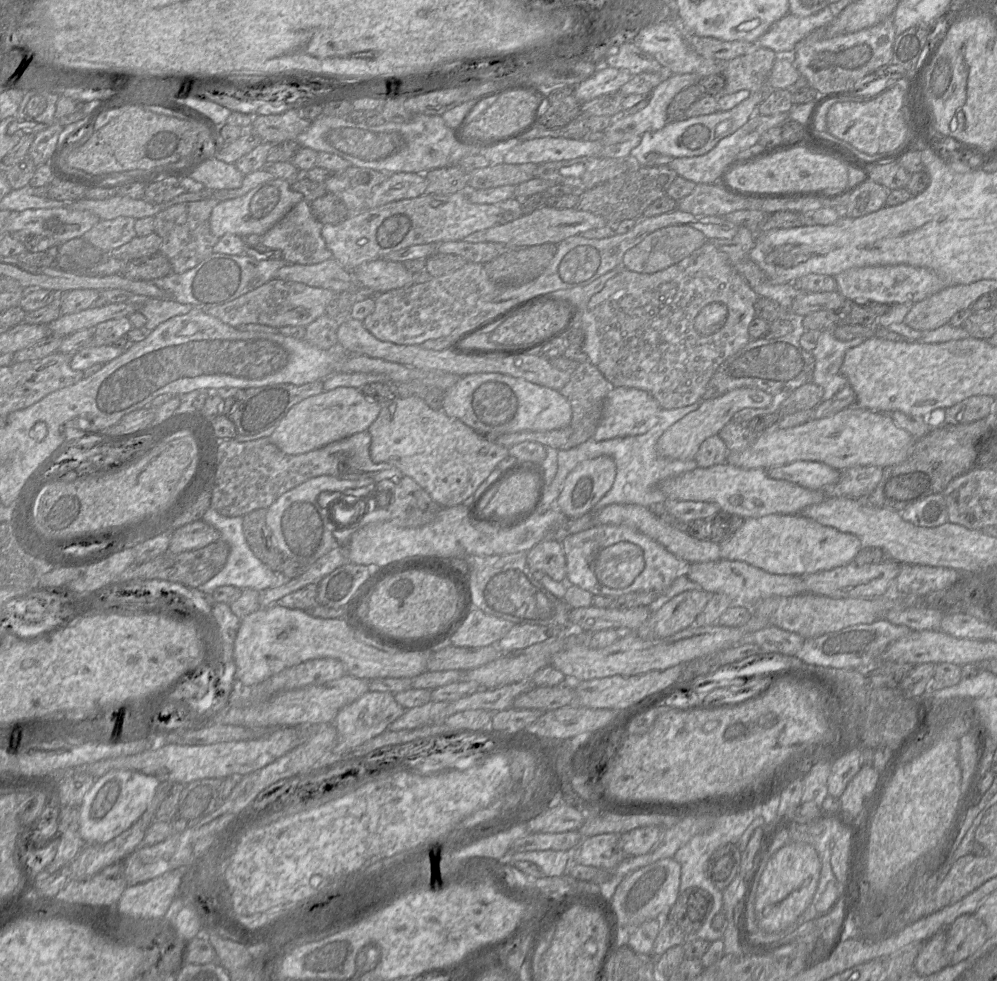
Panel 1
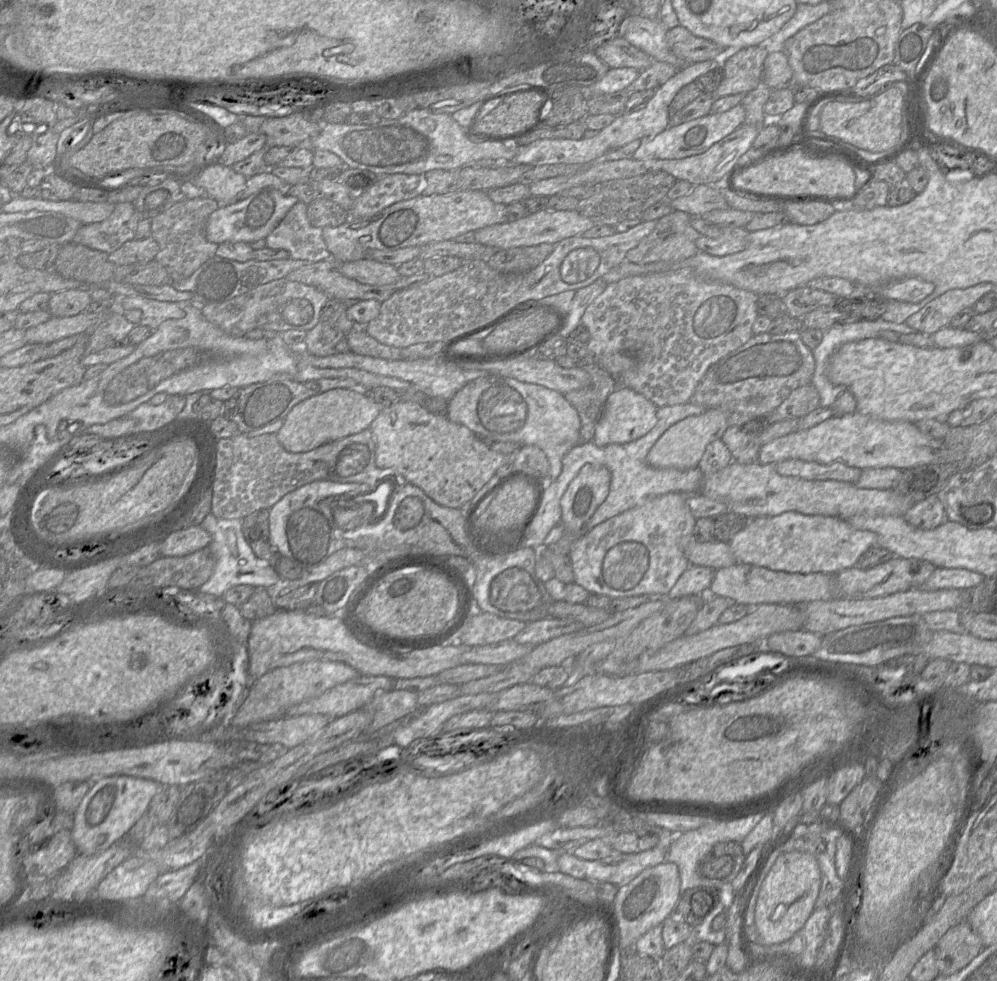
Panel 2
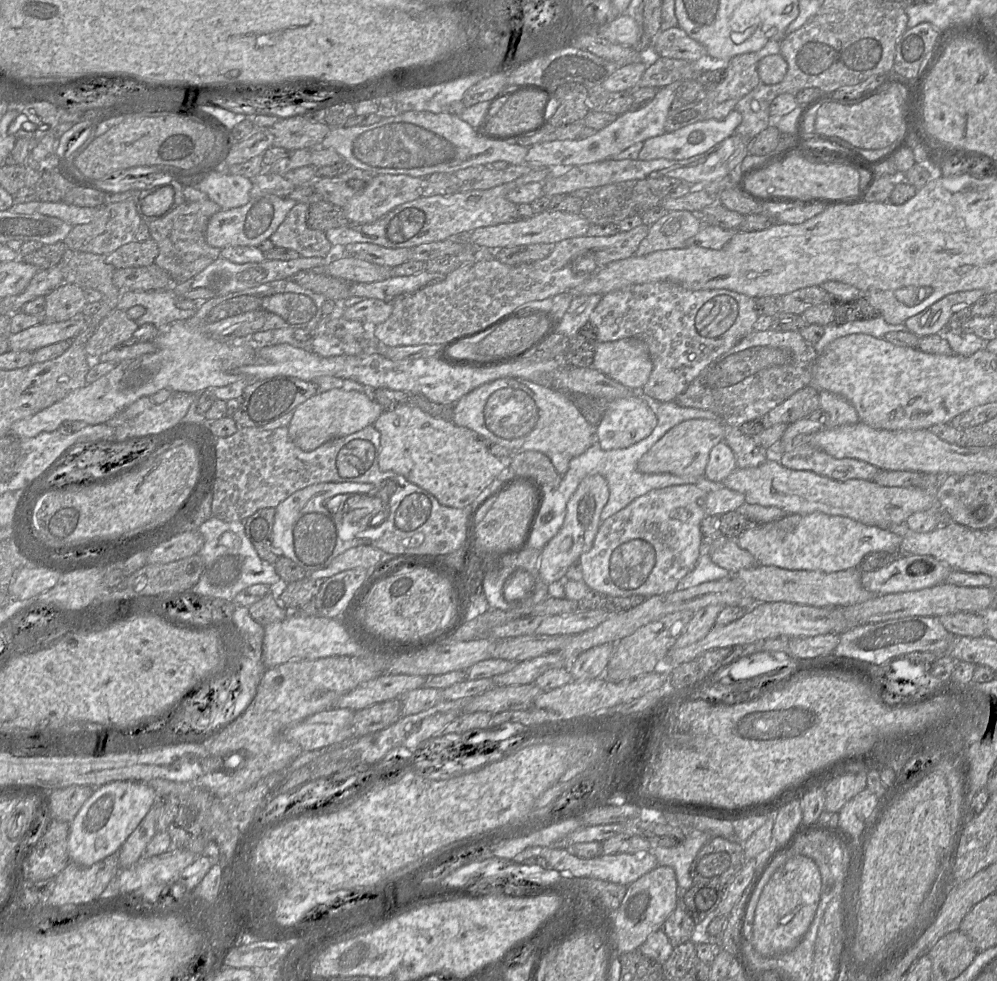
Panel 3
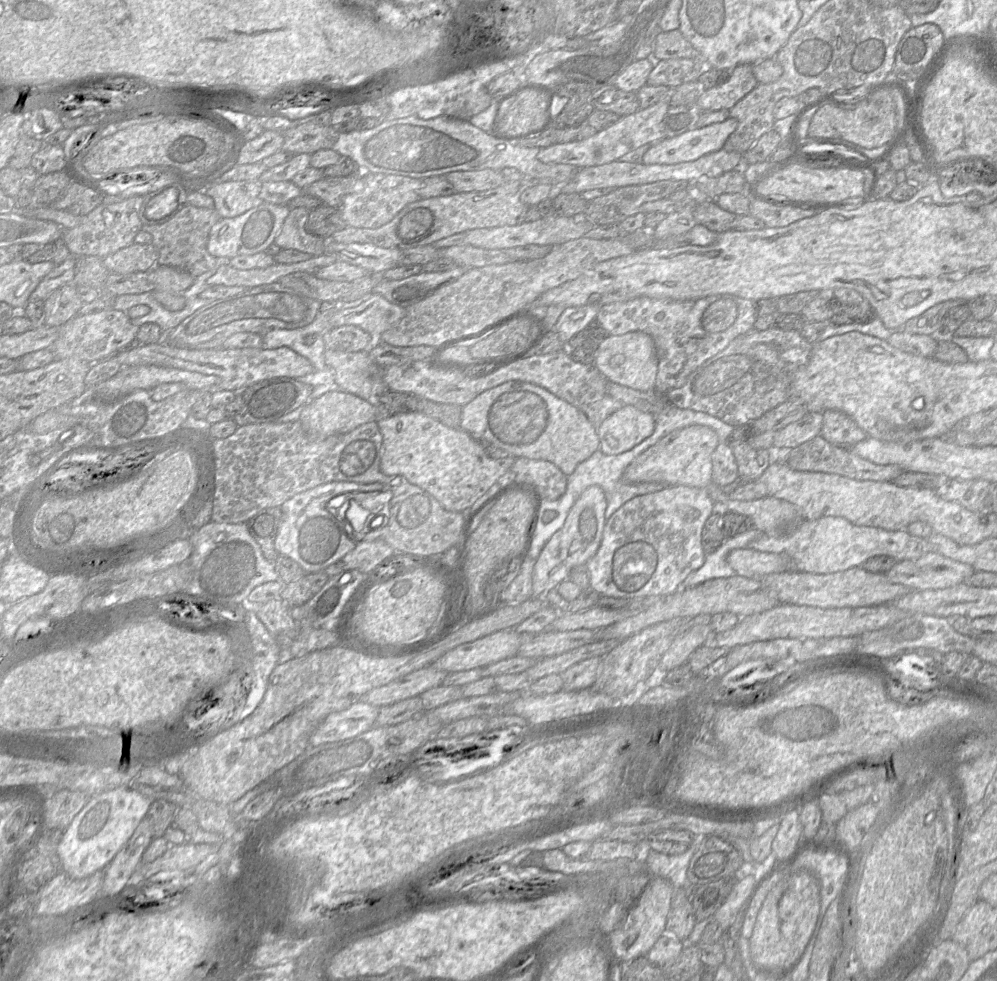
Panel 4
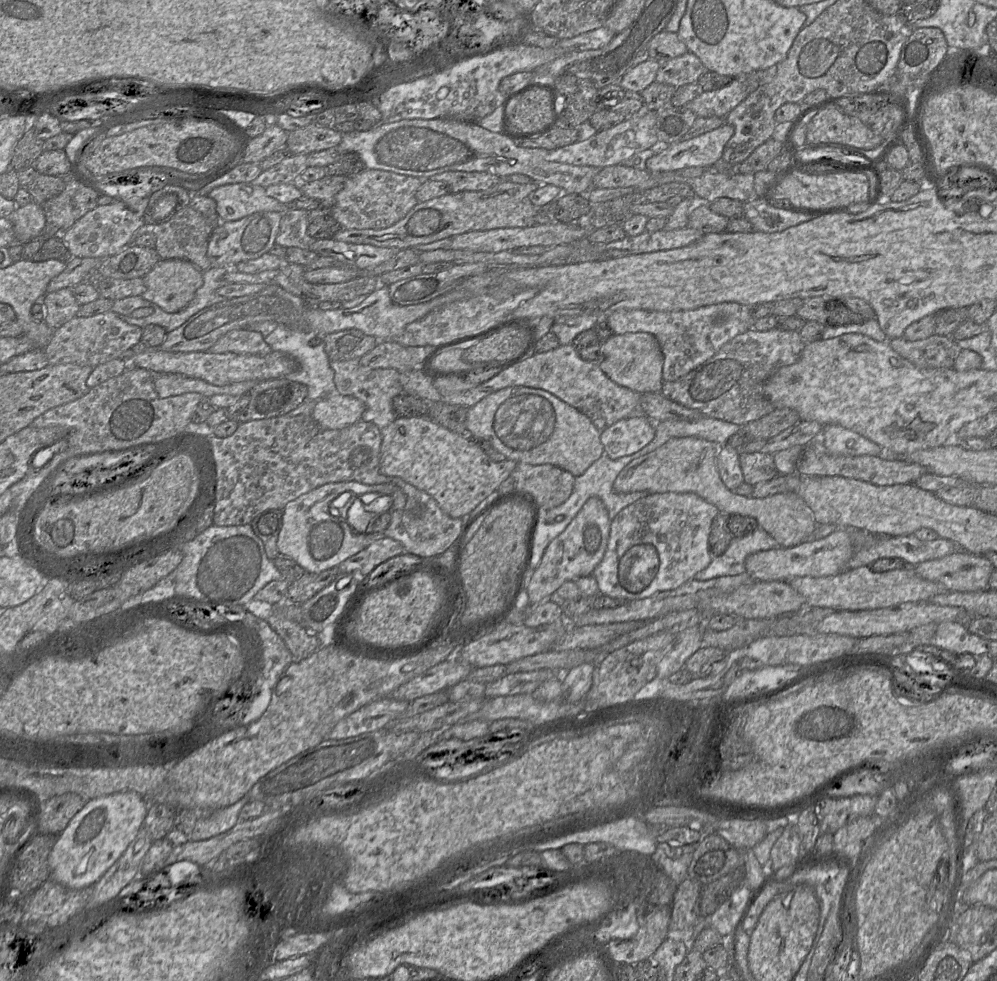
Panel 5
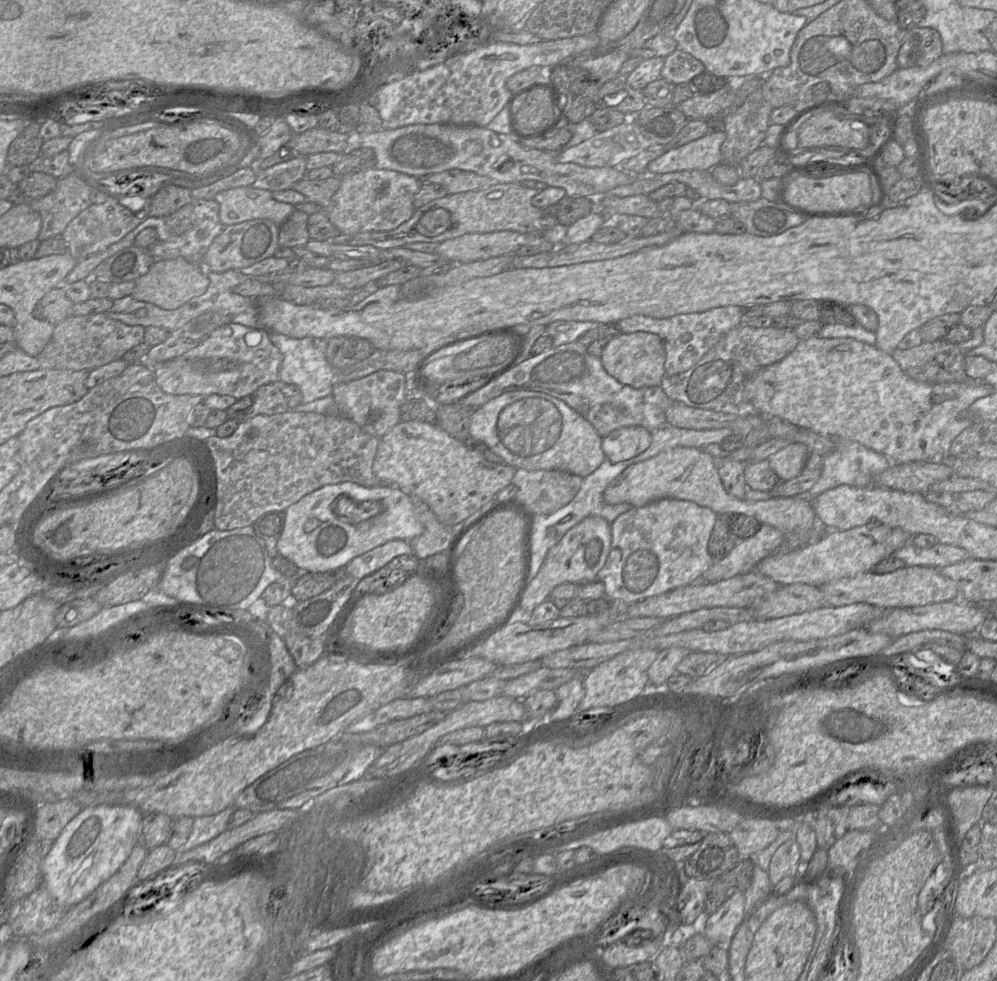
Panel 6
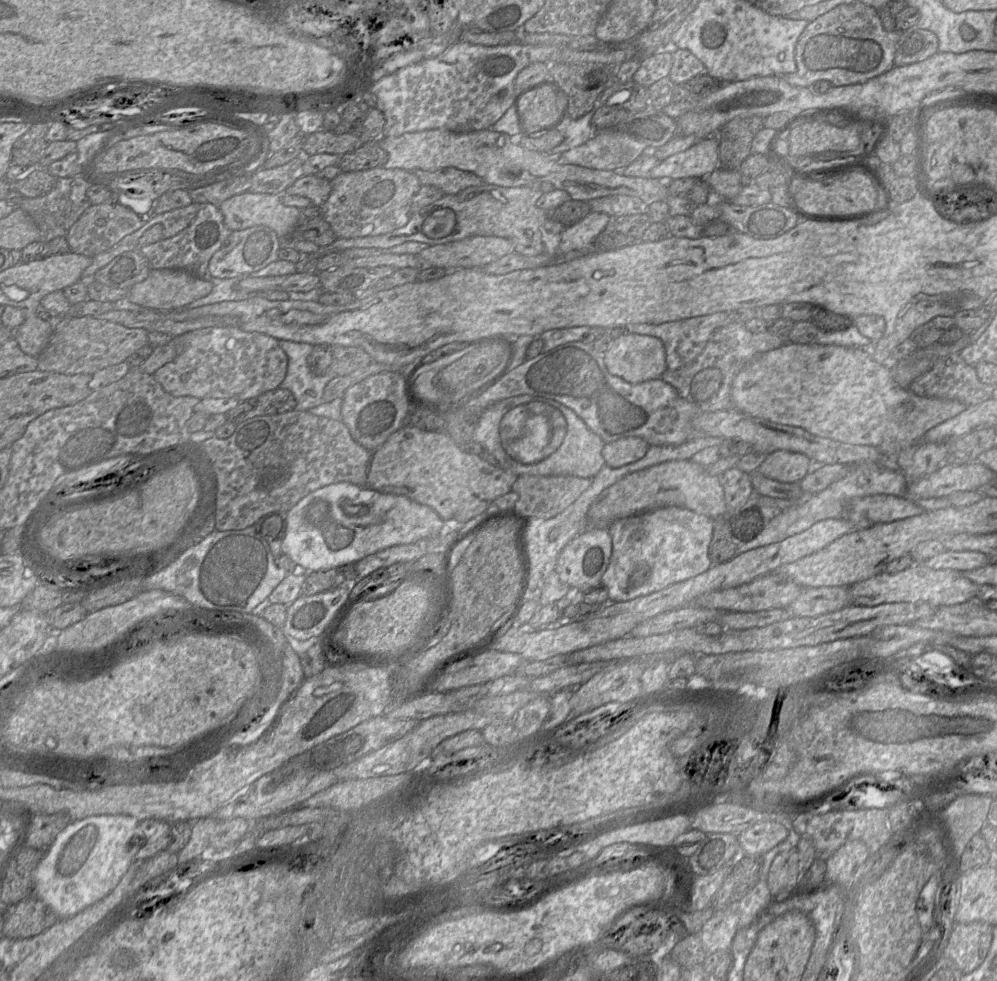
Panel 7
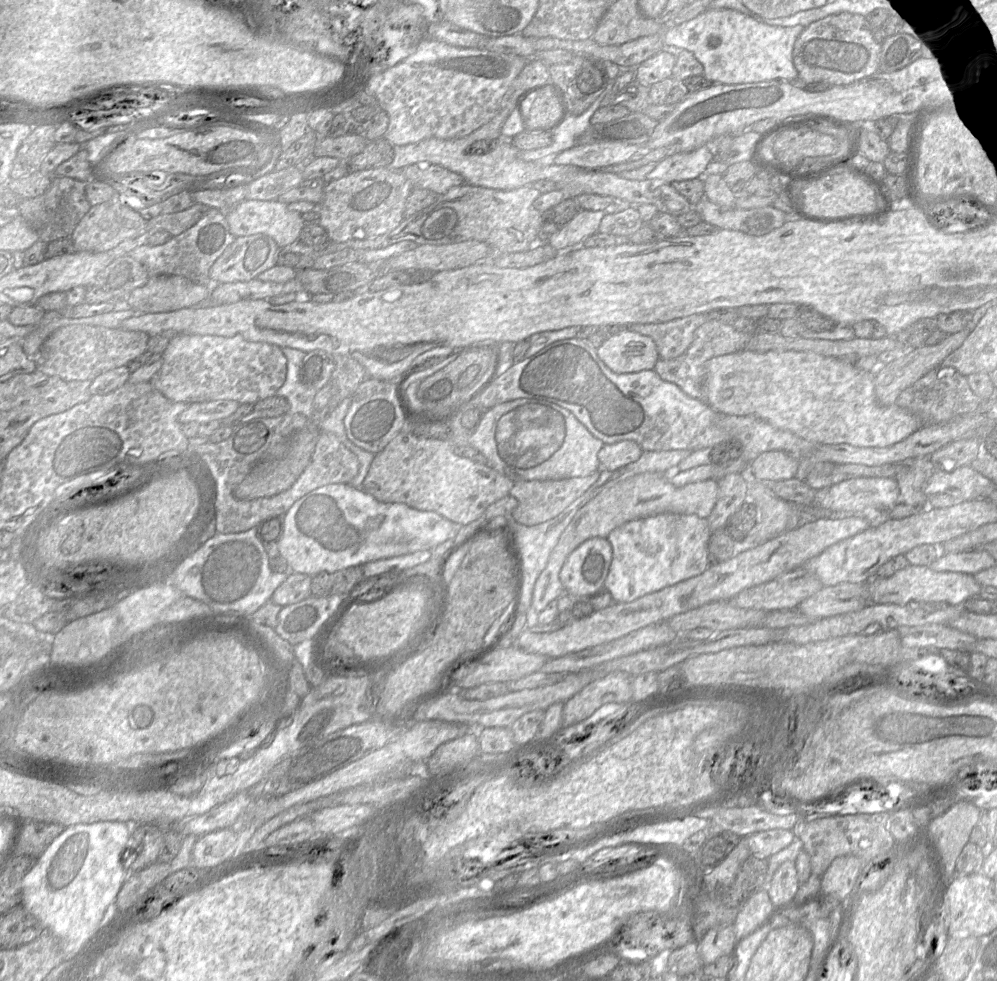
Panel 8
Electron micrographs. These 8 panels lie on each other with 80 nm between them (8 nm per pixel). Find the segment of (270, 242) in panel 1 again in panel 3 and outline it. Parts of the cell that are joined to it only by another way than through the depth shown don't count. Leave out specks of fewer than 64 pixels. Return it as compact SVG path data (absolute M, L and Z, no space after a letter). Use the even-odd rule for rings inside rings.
M296 203L269 239L275 247L292 249L302 257L329 259L334 256L334 247L325 232L308 226L307 212L307 204Z

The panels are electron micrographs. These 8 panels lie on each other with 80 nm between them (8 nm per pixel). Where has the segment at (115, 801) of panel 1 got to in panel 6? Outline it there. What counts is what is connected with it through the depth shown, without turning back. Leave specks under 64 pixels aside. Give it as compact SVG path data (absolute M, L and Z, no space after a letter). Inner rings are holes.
M100 804L83 808L61 831L41 863L42 885L56 902L71 908L89 896L109 879L129 857L133 847L141 841L143 814L134 806Z

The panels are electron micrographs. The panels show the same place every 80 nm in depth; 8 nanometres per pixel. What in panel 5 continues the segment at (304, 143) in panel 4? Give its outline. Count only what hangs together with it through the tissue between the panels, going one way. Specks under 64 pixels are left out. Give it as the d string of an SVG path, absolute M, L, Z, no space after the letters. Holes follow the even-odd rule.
M311 123L288 132L287 147L292 154L310 154L329 148L338 148L342 133L333 126L320 126Z

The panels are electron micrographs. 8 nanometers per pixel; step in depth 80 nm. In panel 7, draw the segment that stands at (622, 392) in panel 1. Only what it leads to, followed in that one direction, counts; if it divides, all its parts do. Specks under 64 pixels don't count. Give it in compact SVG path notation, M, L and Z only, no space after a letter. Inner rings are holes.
M623 437L613 442L605 443L602 456L605 464L618 468L642 458L649 445L639 437Z

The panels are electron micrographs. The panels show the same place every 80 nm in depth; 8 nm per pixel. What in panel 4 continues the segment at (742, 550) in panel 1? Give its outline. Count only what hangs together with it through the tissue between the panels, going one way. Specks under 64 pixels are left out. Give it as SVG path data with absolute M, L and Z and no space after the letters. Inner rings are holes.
M836 516L804 519L786 536L772 537L761 533L747 548L787 554L792 560L794 570L815 574L830 574L860 567L866 560L874 556L891 556L897 561L915 560L932 551L932 545L927 539L913 536L905 529L885 530L877 527L859 526L843 517Z

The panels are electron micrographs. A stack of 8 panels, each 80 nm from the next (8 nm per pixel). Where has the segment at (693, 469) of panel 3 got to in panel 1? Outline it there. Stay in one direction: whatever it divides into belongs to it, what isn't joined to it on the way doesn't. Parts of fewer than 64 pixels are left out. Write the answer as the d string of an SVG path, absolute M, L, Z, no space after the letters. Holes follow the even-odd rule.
M737 388L718 397L703 398L698 409L678 420L662 434L657 442L657 451L661 456L671 459L695 459L703 441L719 434L735 413L745 408L766 408L772 398L772 395L755 388Z

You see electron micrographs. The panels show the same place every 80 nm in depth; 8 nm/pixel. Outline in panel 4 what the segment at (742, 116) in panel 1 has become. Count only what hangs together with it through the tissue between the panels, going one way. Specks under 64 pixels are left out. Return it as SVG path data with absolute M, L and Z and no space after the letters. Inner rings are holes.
M728 117L720 123L697 127L675 137L665 137L650 145L643 156L643 163L677 164L697 160L721 150L737 126L738 121Z

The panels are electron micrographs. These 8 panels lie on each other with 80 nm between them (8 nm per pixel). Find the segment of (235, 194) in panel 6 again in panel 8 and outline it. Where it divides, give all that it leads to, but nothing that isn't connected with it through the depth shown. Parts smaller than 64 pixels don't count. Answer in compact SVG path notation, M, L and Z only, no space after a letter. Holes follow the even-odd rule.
M244 199L226 211L226 220L233 236L265 234L271 237L280 248L300 239L301 231L306 224L301 213L289 209L288 204L277 199Z

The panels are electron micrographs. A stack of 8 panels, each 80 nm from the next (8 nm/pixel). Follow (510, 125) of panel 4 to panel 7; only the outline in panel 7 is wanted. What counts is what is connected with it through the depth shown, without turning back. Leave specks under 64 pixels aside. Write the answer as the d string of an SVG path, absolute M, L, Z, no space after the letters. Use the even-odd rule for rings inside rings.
M545 85L526 93L519 100L518 108L525 128L534 131L556 121L561 103L554 90Z

